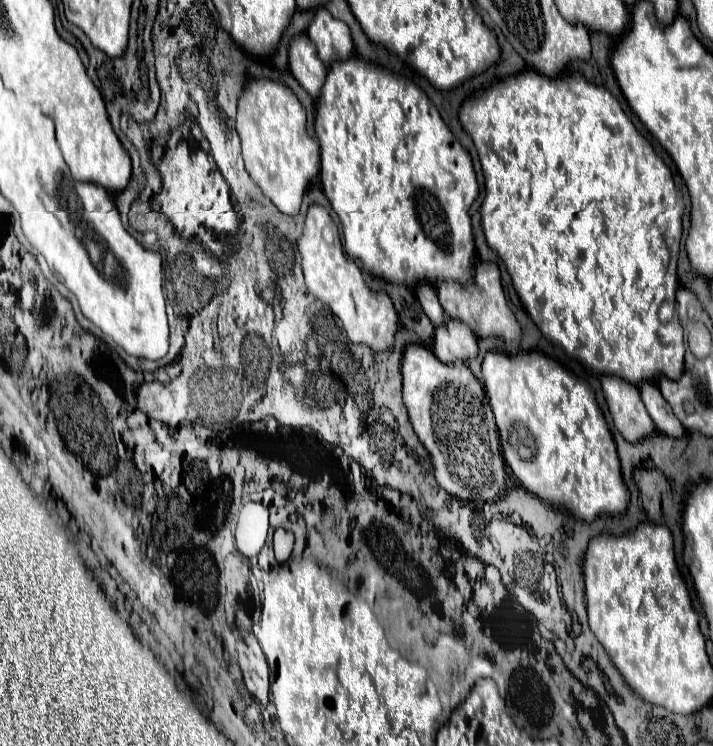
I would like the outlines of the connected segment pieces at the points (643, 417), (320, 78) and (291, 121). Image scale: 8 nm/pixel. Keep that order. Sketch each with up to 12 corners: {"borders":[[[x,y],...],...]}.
{"borders":[[[603,375],[613,423],[627,441],[655,431],[635,385]],[[305,33],[289,43],[289,69],[299,85],[319,97],[325,63]],[[249,79],[237,133],[251,179],[297,215],[319,171],[305,109]]]}

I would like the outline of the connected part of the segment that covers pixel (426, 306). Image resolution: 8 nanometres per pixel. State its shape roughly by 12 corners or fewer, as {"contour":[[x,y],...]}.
{"contour":[[419,283],[415,295],[433,325],[447,321],[433,285]]}

